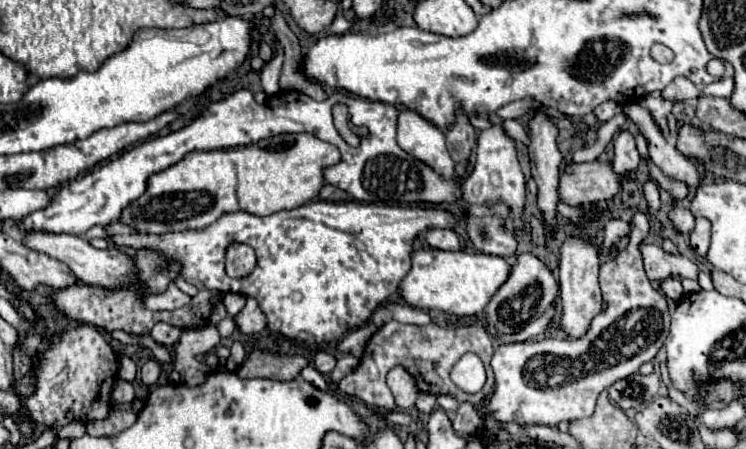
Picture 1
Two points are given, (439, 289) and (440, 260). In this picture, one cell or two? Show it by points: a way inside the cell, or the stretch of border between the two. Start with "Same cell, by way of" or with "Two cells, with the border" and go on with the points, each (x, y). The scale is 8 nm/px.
Same cell, by way of (437, 275)

